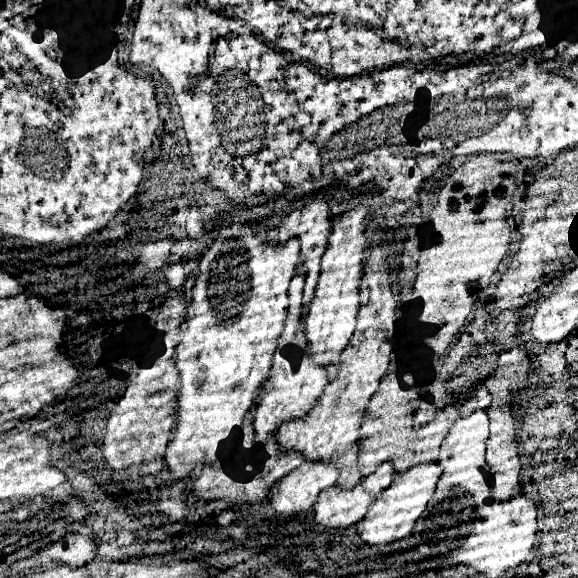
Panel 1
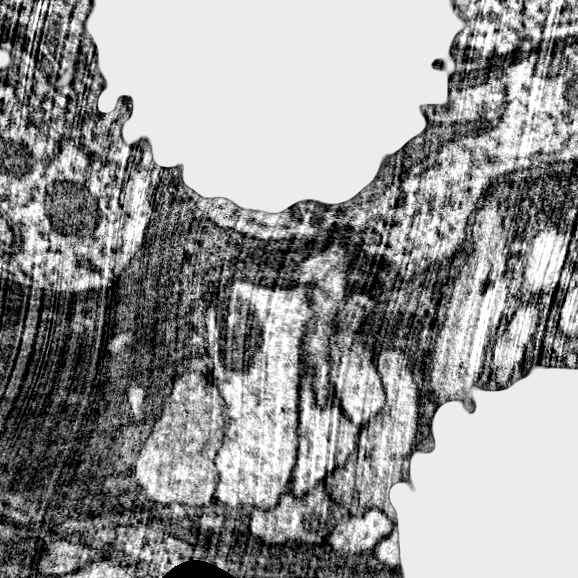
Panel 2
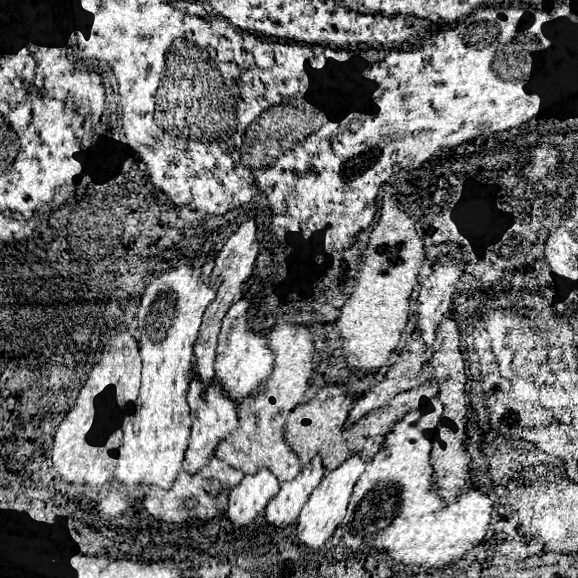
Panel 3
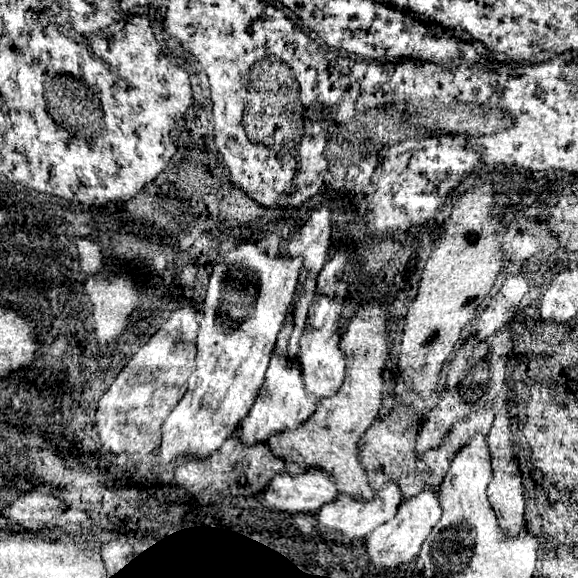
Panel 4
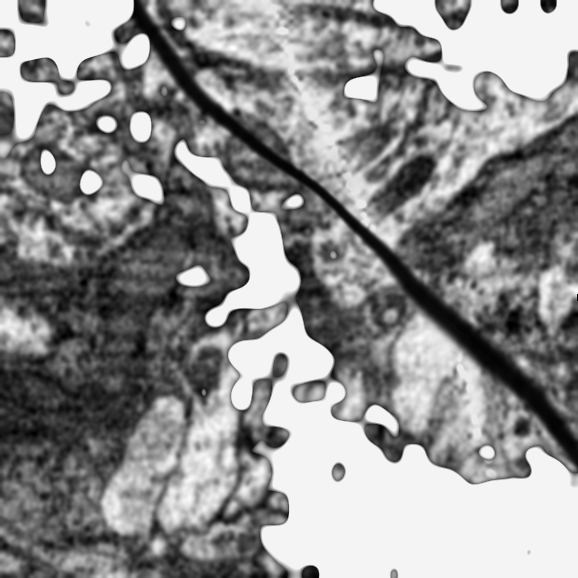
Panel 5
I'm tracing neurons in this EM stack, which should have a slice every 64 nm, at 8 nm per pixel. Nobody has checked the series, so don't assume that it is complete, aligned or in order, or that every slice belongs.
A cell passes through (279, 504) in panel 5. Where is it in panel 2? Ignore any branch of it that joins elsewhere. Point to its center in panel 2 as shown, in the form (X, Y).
(377, 479)

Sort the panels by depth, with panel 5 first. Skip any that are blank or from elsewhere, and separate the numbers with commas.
5, 3, 2, 4, 1

